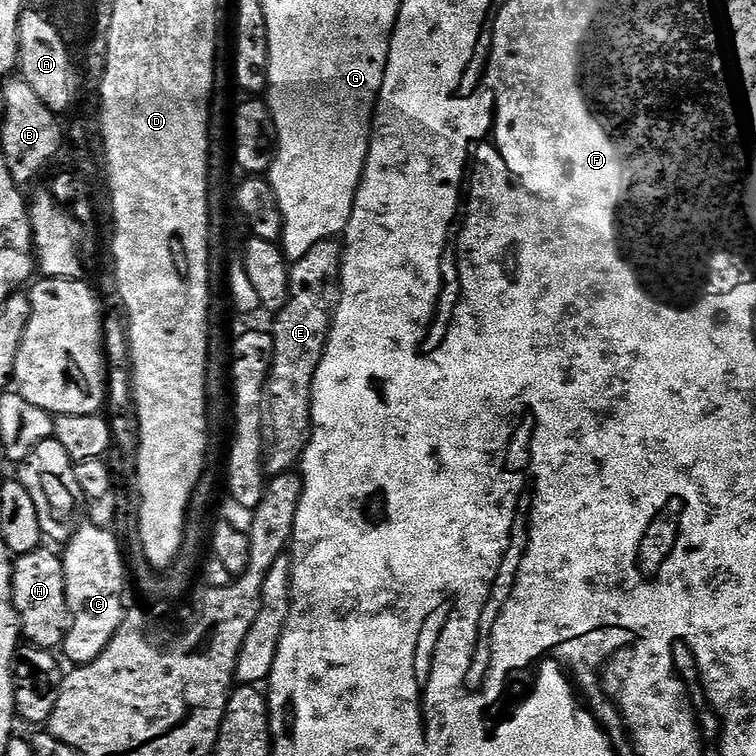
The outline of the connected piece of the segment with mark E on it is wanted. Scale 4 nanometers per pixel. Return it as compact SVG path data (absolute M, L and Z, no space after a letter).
M323 240L306 254L306 258L295 261L290 268L290 294L286 306L275 313L276 320L270 325L274 354L268 370L266 385L266 436L270 443L266 448L266 472L269 477L293 471L304 458L304 451L312 437L312 383L314 374L322 362L328 331L332 328L332 317L340 303L340 265L342 248L336 240Z

